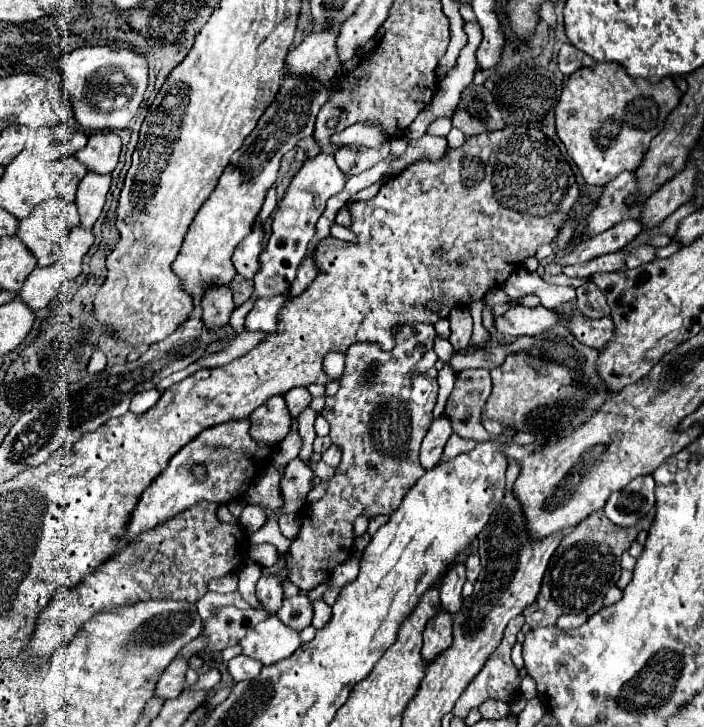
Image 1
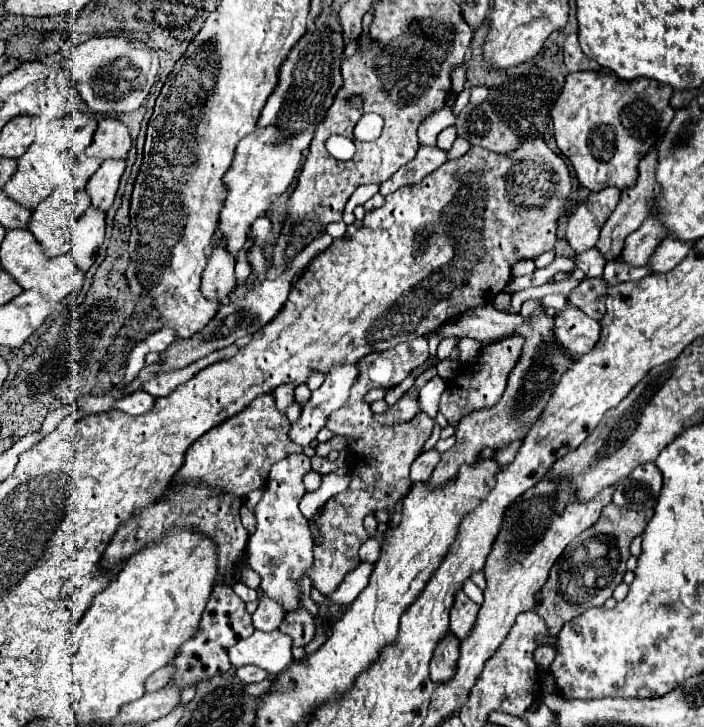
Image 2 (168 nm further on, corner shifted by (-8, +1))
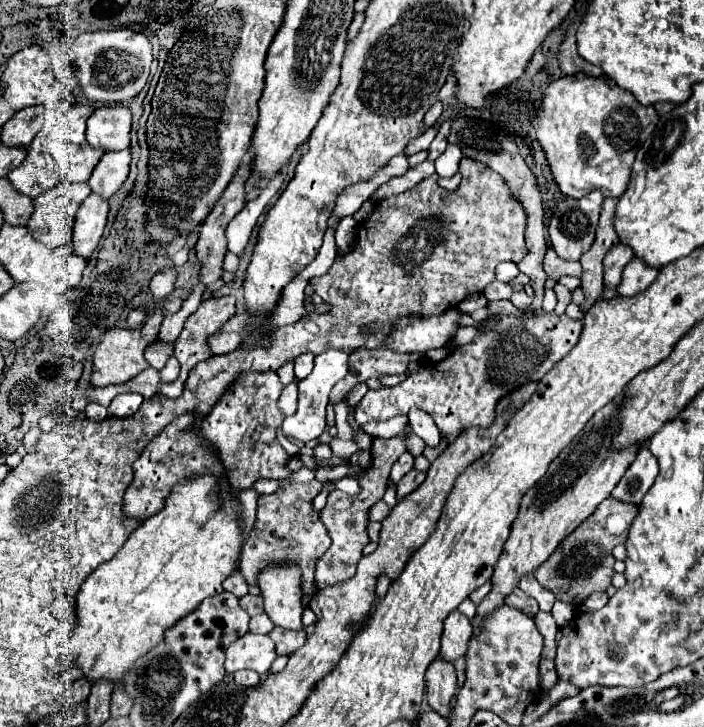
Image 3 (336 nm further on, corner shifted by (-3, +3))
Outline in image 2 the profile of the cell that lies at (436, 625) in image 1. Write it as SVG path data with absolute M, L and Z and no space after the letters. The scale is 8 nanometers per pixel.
M448 634L444 640L440 640L434 658L430 662L430 678L436 684L444 684L448 682L454 674L456 674L456 664L458 664L458 650L460 642L456 642L456 638L452 638L452 634Z

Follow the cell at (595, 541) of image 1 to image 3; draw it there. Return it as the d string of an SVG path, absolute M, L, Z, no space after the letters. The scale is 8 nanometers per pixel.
M607 498L597 506L597 510L575 530L571 532L557 548L555 554L549 556L547 562L539 566L535 572L537 582L555 594L557 600L581 606L589 594L593 592L605 592L611 586L613 576L613 548L617 544L623 544L629 536L629 528L639 514L639 506L635 504L623 504L619 500Z

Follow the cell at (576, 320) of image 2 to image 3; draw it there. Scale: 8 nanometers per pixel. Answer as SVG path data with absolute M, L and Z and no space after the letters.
M537 310L537 318L501 316L493 330L477 334L471 344L457 346L445 360L433 366L421 362L421 368L409 372L409 376L393 388L369 390L355 408L355 420L363 426L371 420L379 422L409 414L409 408L417 406L431 414L441 434L453 442L455 436L471 424L489 426L495 418L495 404L499 398L521 384L541 380L567 352L571 352L579 342L581 330L581 320L545 310Z

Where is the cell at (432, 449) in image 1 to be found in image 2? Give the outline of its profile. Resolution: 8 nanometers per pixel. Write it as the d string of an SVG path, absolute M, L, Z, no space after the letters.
M430 450L430 452L420 454L420 456L414 460L412 468L410 468L410 482L412 482L412 484L416 484L416 482L426 482L426 480L432 476L432 470L436 468L438 460L440 460L440 454L438 454L436 450Z

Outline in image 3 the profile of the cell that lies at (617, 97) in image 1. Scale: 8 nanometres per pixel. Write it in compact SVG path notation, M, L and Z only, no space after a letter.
M581 72L553 80L543 92L543 104L537 116L539 116L537 140L541 142L547 154L559 190L571 198L583 198L591 190L601 190L603 196L607 198L621 196L627 190L631 178L631 164L635 162L637 150L647 140L647 136L655 130L655 124L659 120L653 106L639 104L631 92L619 88L611 78L607 76L595 78L595 76L585 76Z

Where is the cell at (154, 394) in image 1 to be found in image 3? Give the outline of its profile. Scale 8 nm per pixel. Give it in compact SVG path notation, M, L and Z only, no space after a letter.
M119 394L111 400L109 404L109 416L117 416L117 418L125 418L125 416L131 416L139 410L143 402L143 396L139 394Z

